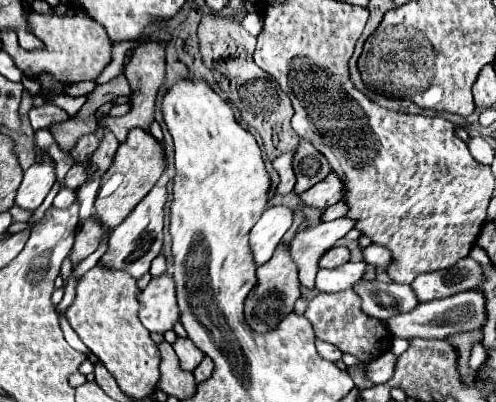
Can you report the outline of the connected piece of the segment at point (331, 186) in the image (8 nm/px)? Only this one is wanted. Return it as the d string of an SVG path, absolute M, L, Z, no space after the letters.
M329 173L327 179L319 181L317 185L313 185L311 189L307 189L305 193L299 195L303 205L317 207L317 209L325 209L329 205L335 205L341 197L343 197L343 183L335 173Z

